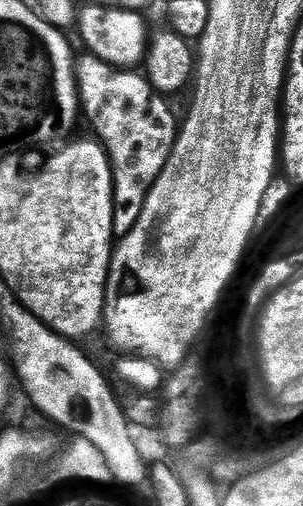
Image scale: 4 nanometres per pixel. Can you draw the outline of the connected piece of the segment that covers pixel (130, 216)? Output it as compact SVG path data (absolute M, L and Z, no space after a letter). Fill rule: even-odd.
M92 54L84 55L78 55L75 60L79 108L84 115L86 112L93 119L93 128L97 131L96 139L104 146L105 153L109 156L109 165L113 167L113 234L120 238L131 234L135 222L139 222L139 214L143 214L147 194L159 178L163 166L167 166L167 158L173 152L179 120L178 117L173 117L173 112L165 101L168 99L150 86L148 76L133 68L117 68Z

